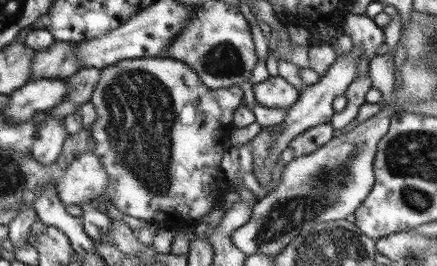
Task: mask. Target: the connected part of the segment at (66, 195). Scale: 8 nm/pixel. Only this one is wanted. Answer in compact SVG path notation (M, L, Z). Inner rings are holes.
M83 153L72 160L64 170L64 175L56 182L55 190L62 205L81 205L84 201L92 200L99 195L105 195L108 178L105 169L99 162L99 157L92 153Z

